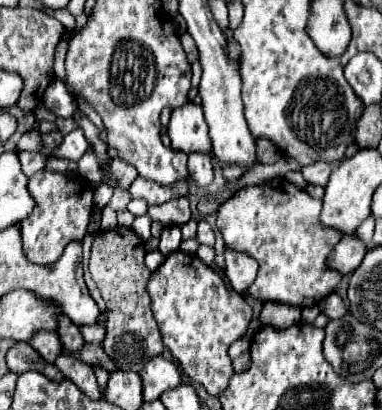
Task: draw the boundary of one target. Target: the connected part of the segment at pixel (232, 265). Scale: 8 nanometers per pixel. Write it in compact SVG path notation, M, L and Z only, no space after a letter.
M226 249L226 277L234 291L246 293L254 283L258 273L258 263L248 255L242 255L234 249Z

